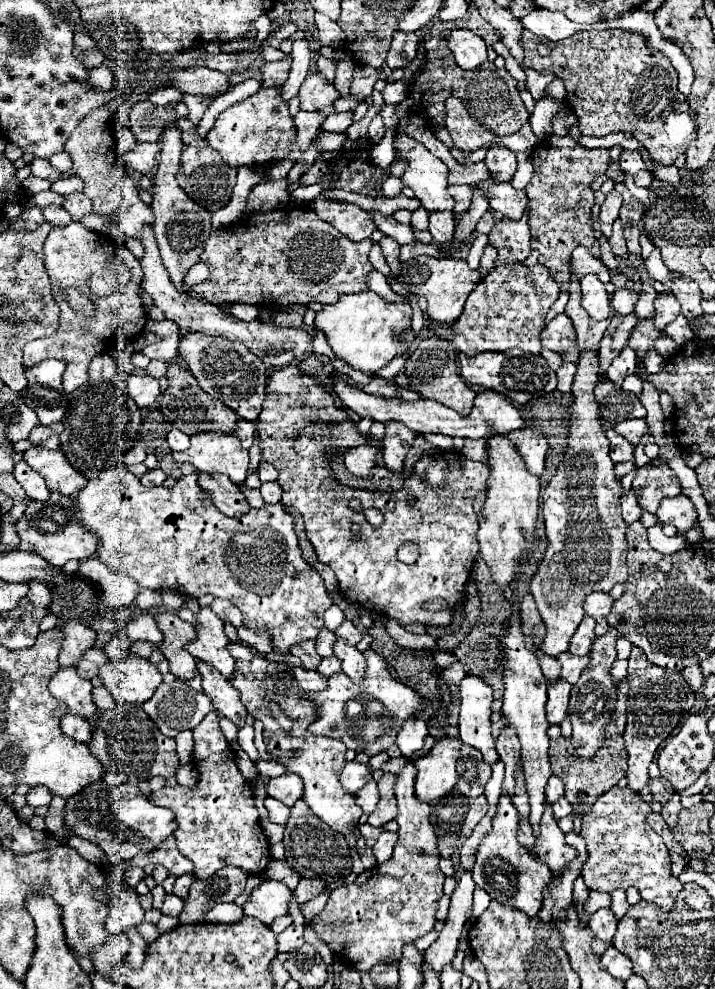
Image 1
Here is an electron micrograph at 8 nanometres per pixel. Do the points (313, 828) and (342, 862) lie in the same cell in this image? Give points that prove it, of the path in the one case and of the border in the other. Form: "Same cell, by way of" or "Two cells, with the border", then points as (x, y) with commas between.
Same cell, by way of (322, 849)

